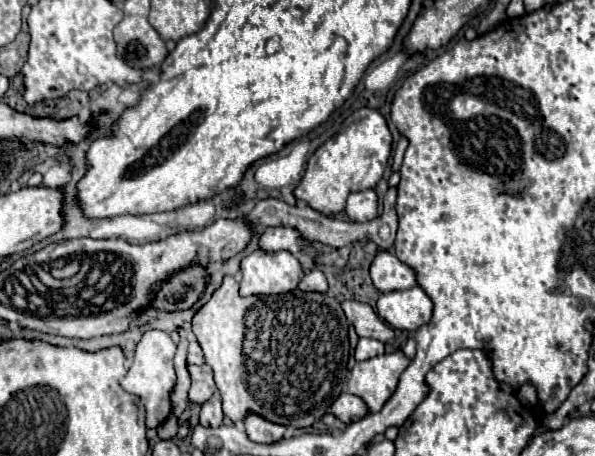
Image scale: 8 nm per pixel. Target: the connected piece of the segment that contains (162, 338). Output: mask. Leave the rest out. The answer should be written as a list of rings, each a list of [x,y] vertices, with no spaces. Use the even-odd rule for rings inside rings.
[[[150,329],[142,335],[140,343],[136,345],[132,367],[128,369],[128,373],[122,379],[122,387],[128,393],[134,393],[142,399],[144,409],[146,409],[146,425],[148,427],[158,427],[170,415],[170,391],[176,383],[174,353],[176,353],[176,345],[170,339],[170,335],[160,329]]]

